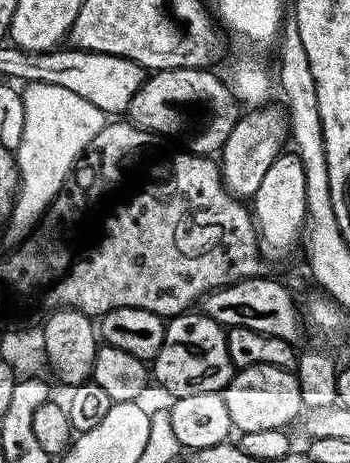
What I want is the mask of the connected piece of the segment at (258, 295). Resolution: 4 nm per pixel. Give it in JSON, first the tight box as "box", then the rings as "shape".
{"box":[203,277,303,343],"shape":[[[265,277],[245,278],[241,282],[213,290],[203,299],[204,313],[226,328],[246,326],[255,332],[281,338],[284,342],[296,343],[295,340],[300,336],[301,328],[303,329],[303,318],[299,313],[298,303],[293,303],[294,295],[281,280]]]}

